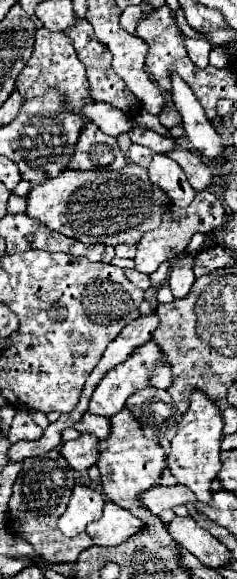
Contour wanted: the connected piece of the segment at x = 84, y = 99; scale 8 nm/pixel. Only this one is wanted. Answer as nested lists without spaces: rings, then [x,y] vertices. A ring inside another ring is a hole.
[[[40,28],[36,32],[34,54],[28,60],[28,64],[24,66],[22,74],[18,76],[16,90],[20,92],[20,96],[24,100],[30,100],[30,98],[36,98],[36,96],[44,96],[48,90],[58,90],[60,94],[66,96],[66,104],[70,108],[74,108],[74,110],[78,110],[80,106],[92,102],[92,98],[88,96],[86,70],[84,70],[82,62],[76,58],[72,40],[64,32],[48,32],[46,28]]]

